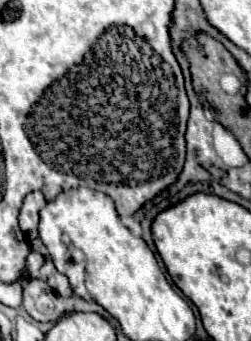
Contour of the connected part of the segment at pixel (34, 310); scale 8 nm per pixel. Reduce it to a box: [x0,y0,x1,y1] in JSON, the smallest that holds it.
[22,279,102,321]

